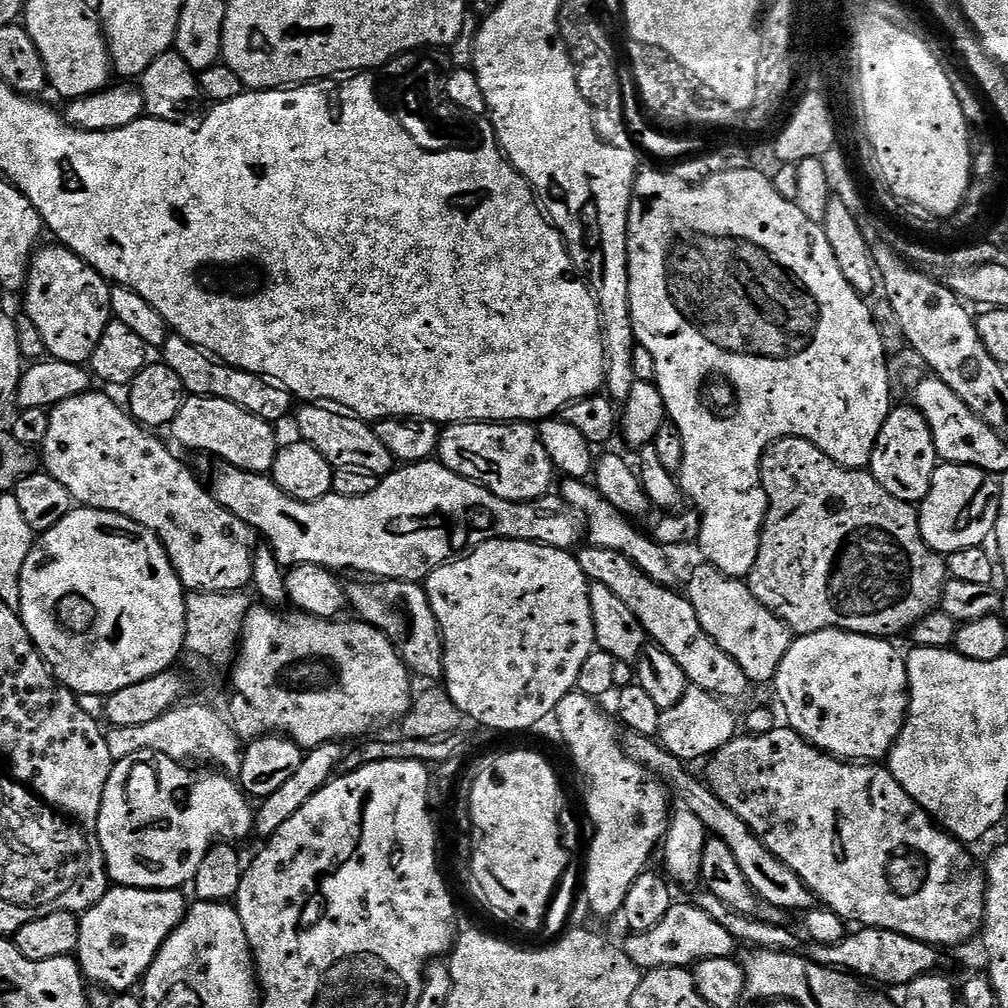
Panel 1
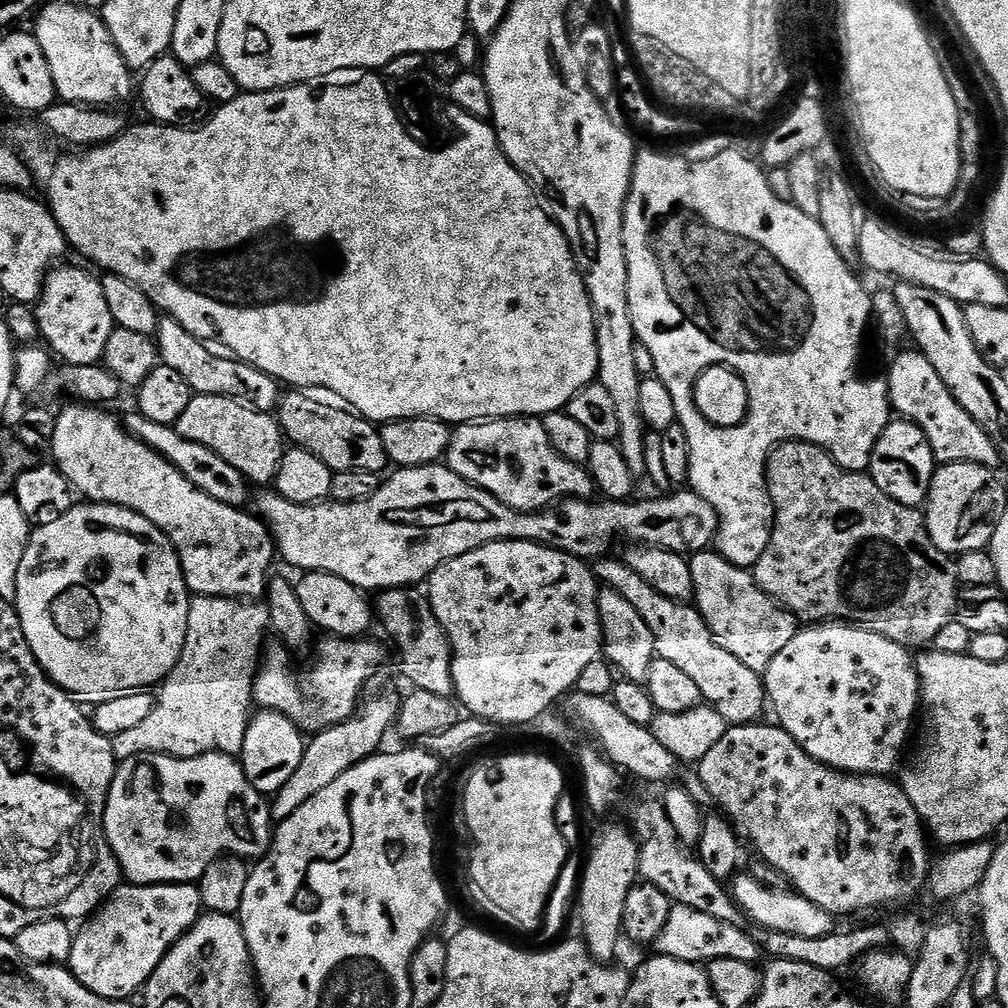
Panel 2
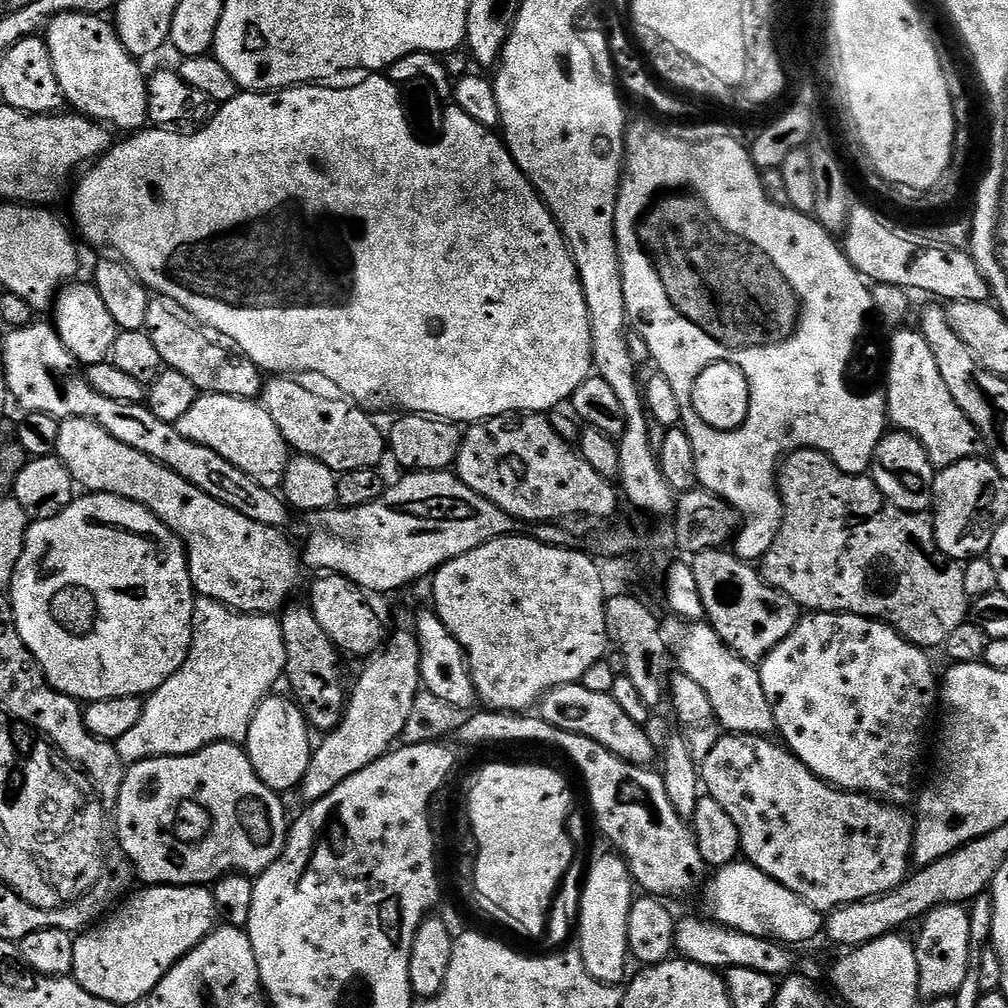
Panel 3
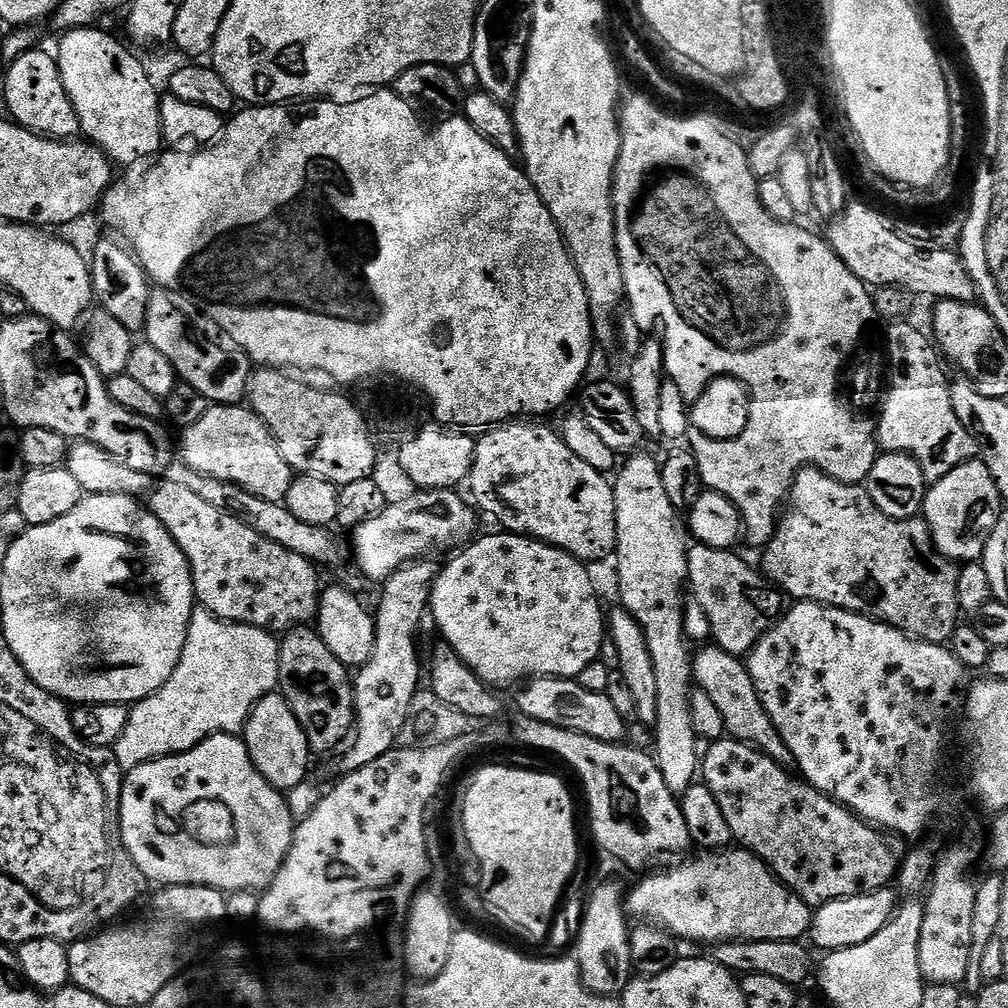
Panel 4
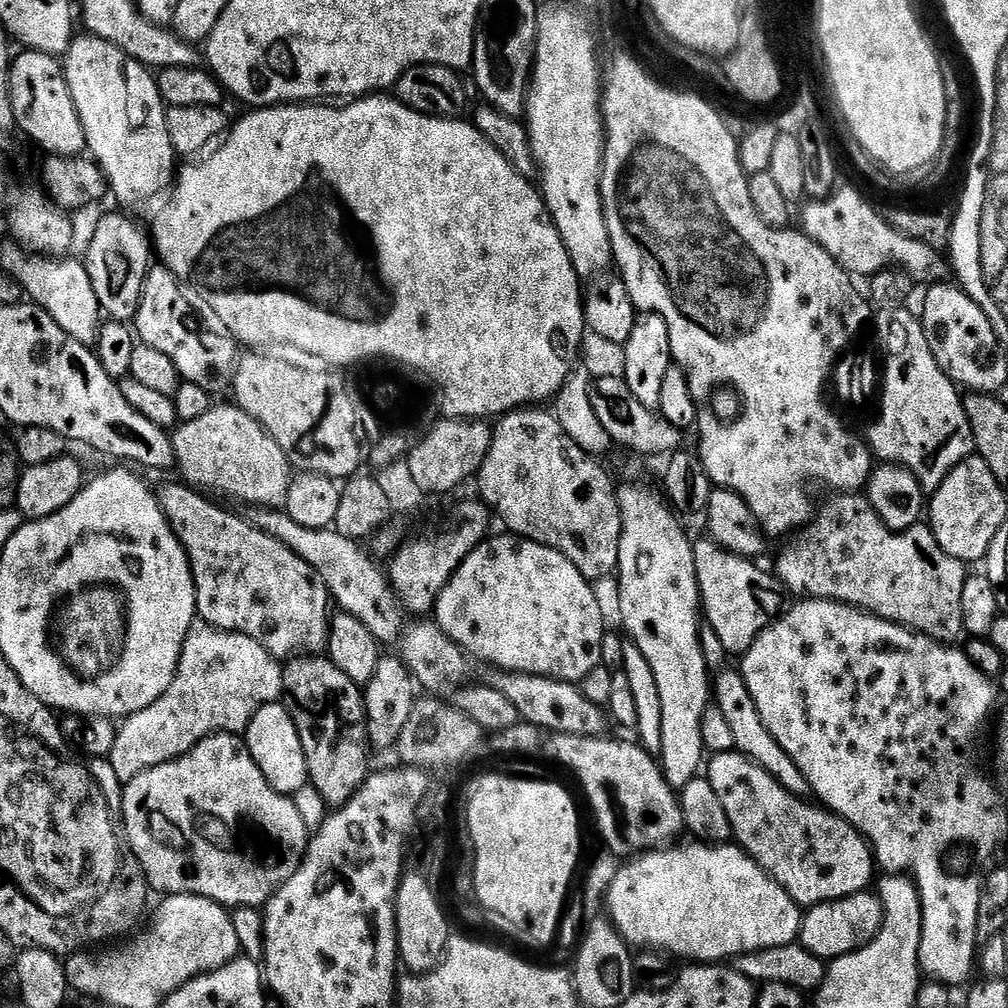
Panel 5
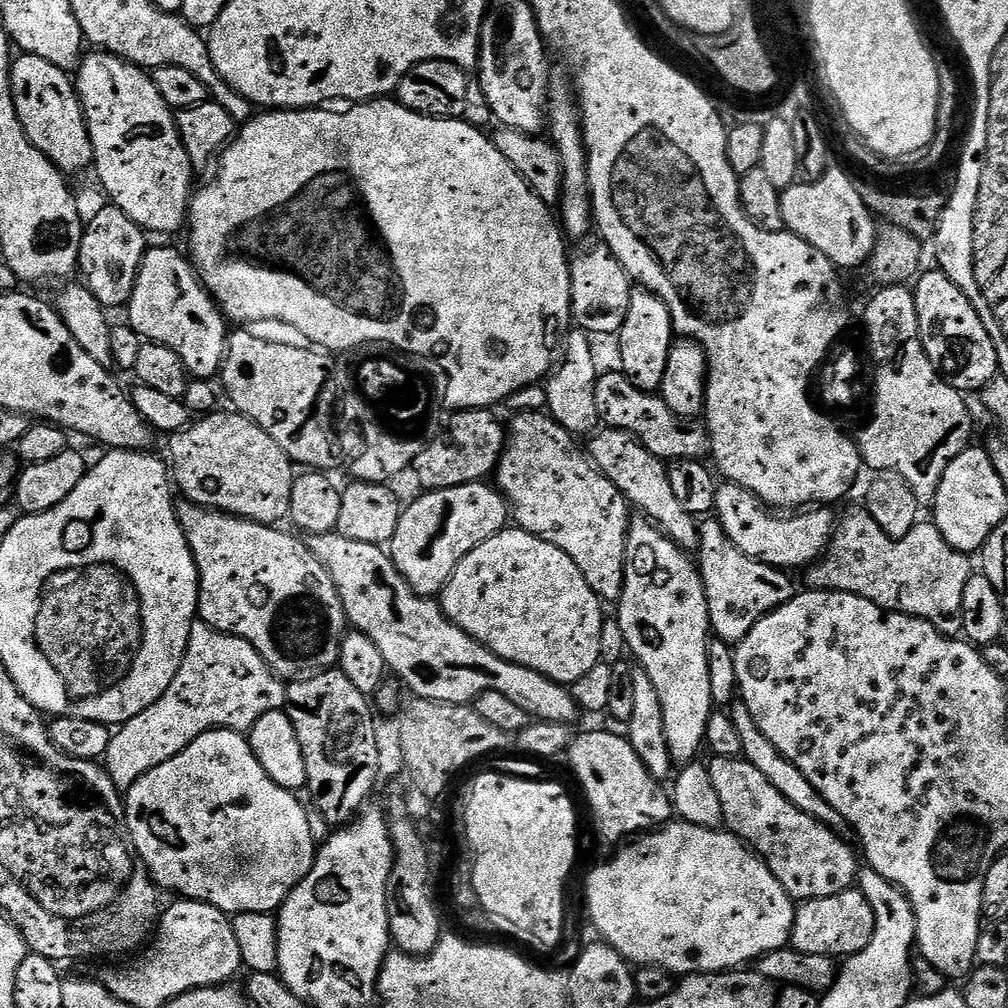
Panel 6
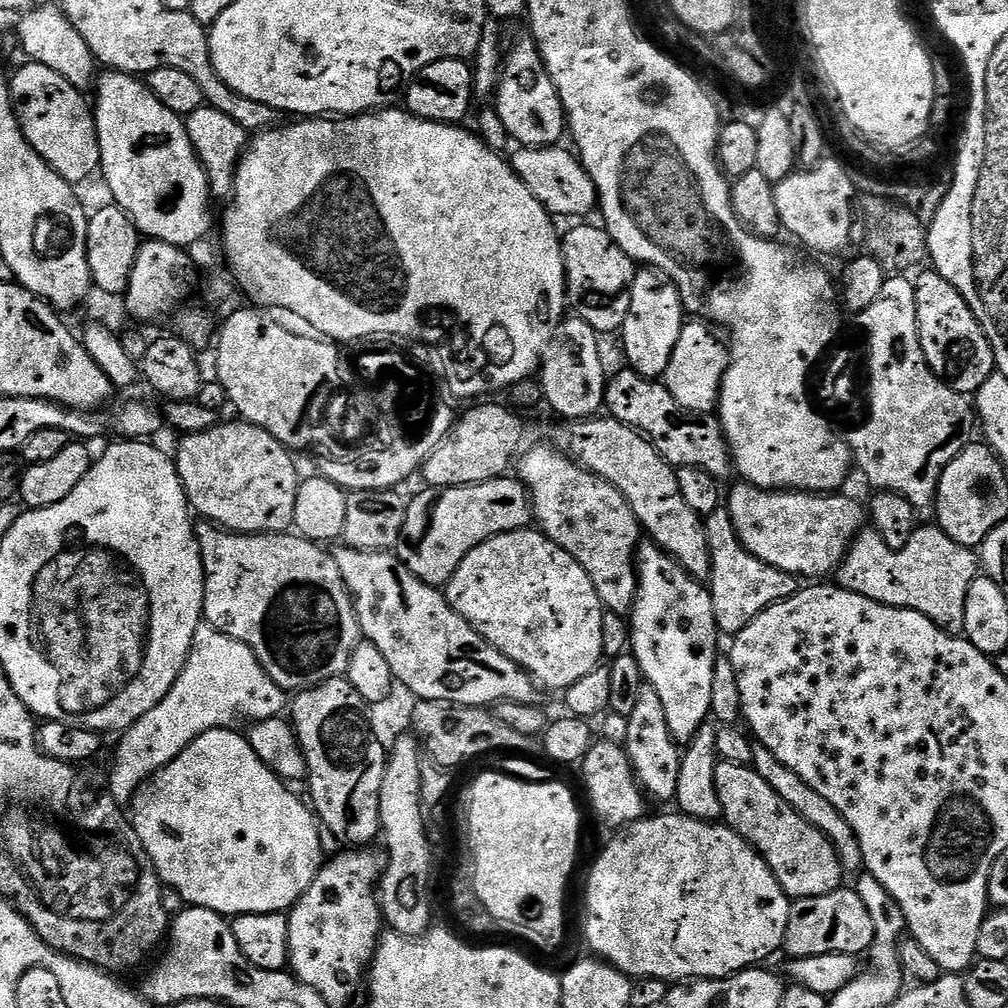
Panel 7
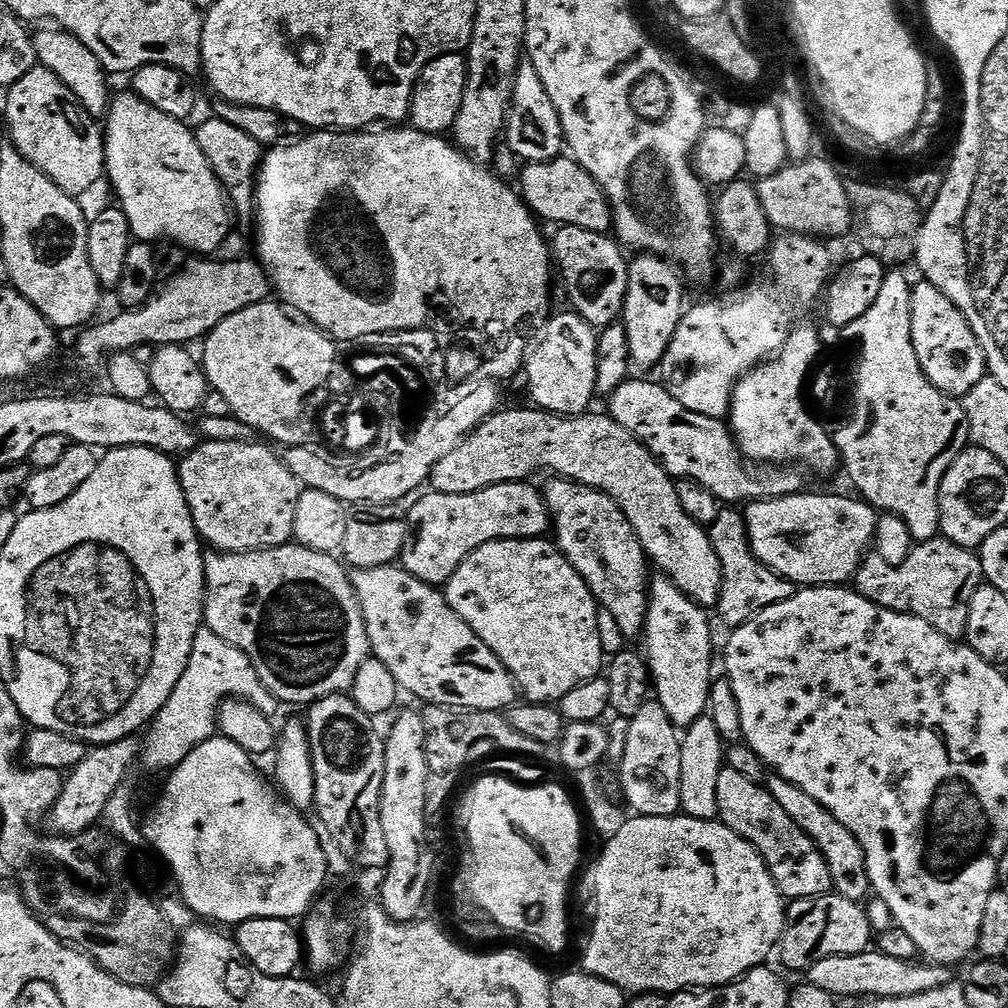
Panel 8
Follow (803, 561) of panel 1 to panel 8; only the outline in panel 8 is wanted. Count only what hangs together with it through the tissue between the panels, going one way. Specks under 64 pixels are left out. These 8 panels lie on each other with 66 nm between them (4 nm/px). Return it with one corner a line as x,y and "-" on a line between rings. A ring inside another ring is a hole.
943,538
917,543
912,549
912,553
906,558
906,562
902,562
902,566
897,568
887,564
880,556
869,554
860,563
860,569
856,571
854,577
855,591
870,602
895,612
905,612
911,616
922,618
926,622
930,622
930,626
934,626
934,630
938,630
943,636
949,636
951,640
955,641
959,641
963,637
966,630
968,603
974,590
978,590
983,583
985,583
984,571
979,555
971,548
963,548

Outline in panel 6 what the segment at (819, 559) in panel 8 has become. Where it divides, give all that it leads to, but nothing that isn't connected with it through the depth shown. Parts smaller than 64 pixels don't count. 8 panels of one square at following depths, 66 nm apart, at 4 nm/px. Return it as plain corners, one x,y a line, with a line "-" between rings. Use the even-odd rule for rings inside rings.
727,482
721,483
716,489
714,512
726,530
726,538
730,538
730,542
734,542
742,554
781,570
804,570
815,564
828,549
832,534
838,527
837,513
832,513
827,507
800,510
795,514
777,514
754,494
750,494
750,490

